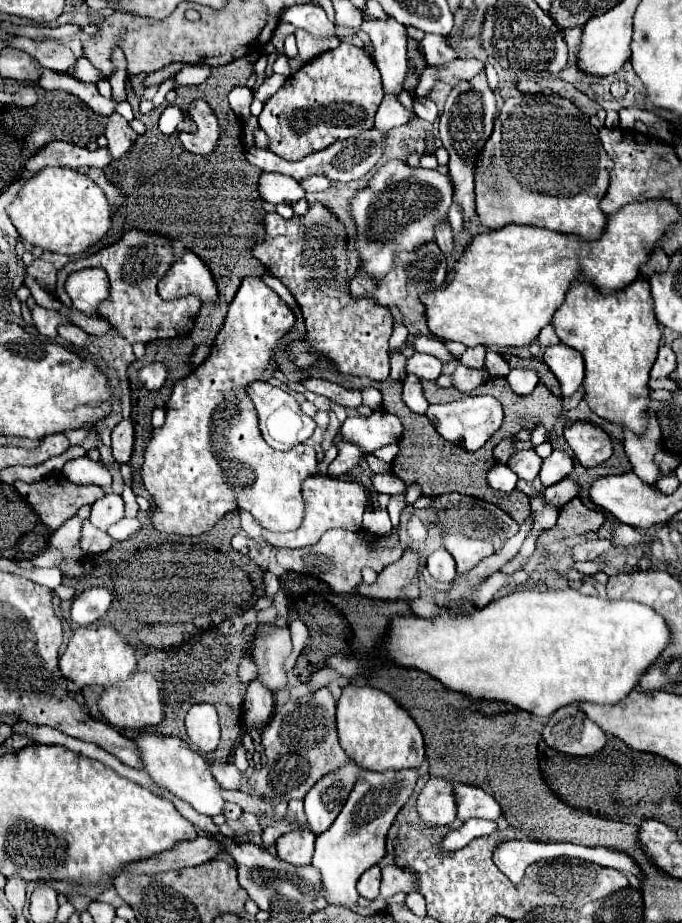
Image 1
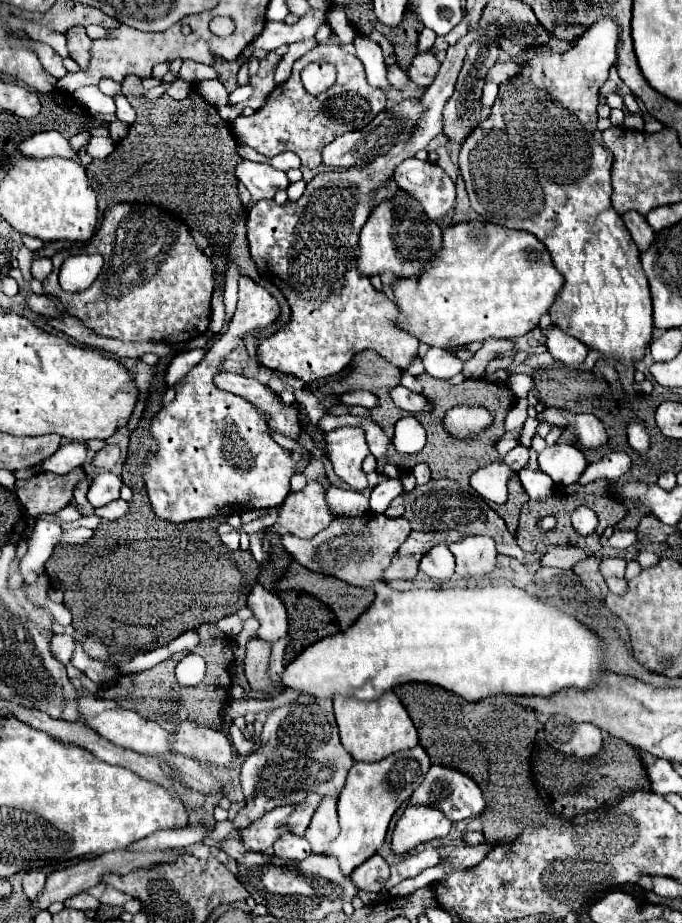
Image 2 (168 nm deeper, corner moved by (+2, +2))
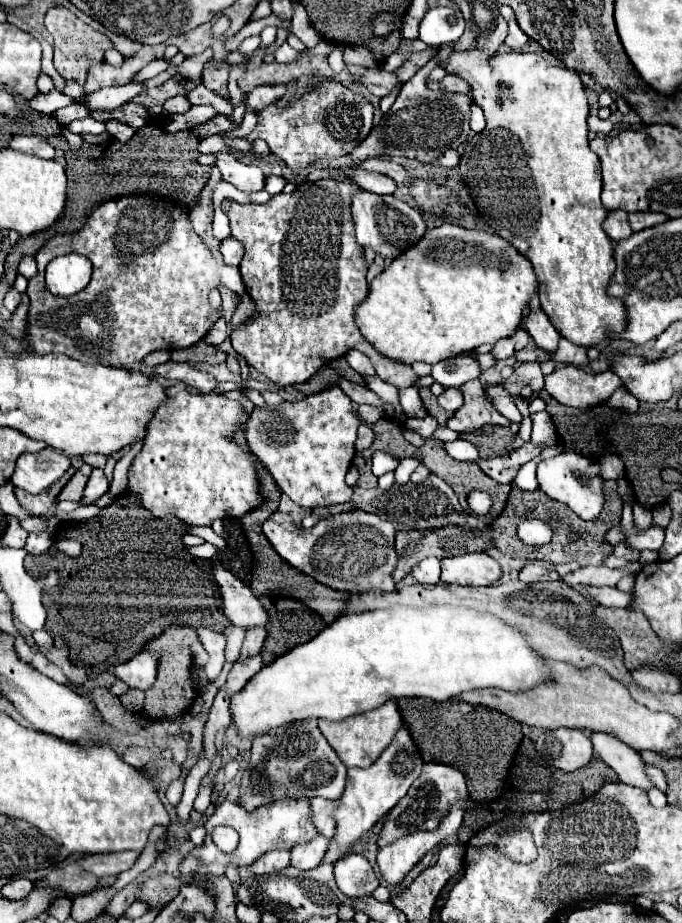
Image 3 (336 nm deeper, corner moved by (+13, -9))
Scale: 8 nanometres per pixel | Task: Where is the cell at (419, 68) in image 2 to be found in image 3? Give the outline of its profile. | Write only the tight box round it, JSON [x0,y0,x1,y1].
[353,70,397,96]

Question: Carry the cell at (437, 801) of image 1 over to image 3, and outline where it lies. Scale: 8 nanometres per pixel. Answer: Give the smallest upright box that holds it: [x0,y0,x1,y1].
[377,802,465,884]

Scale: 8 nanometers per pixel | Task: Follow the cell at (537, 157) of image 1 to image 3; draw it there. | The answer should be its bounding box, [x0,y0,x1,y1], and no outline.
[441,50,625,346]

